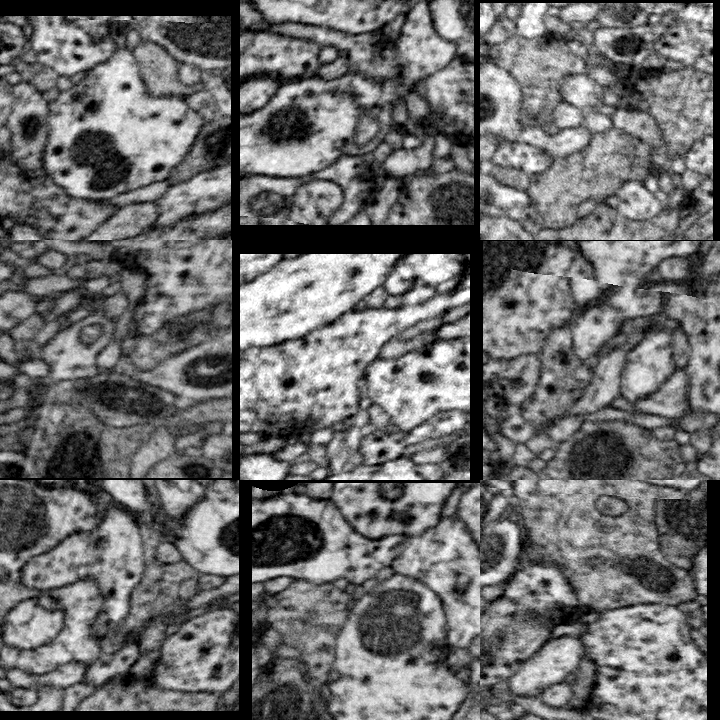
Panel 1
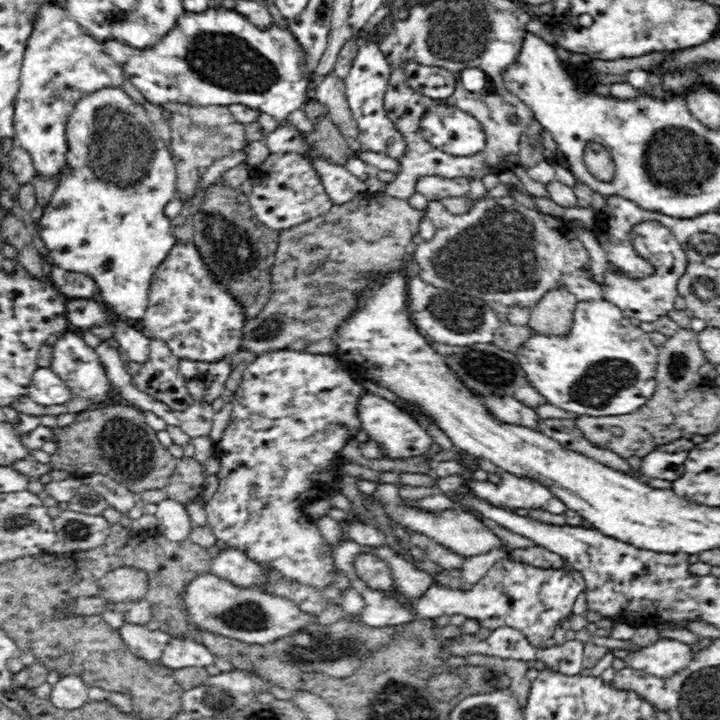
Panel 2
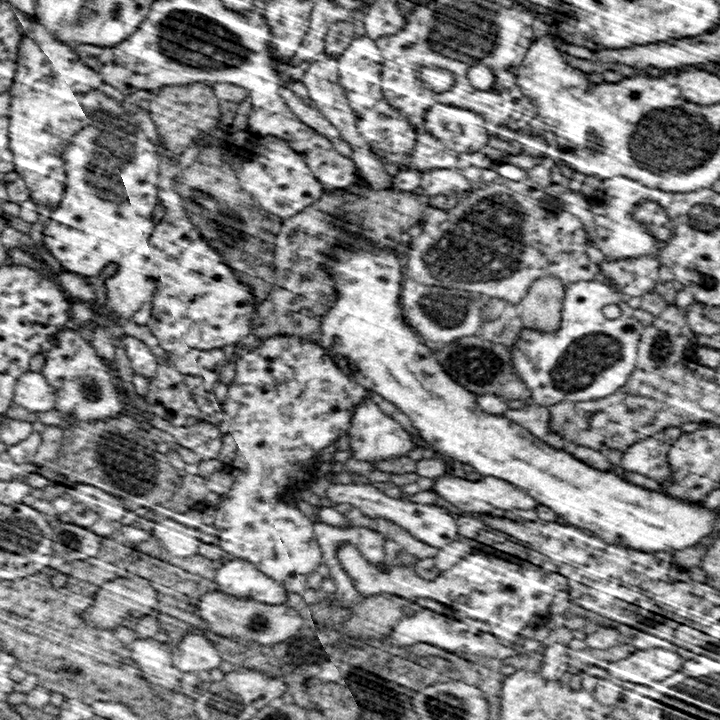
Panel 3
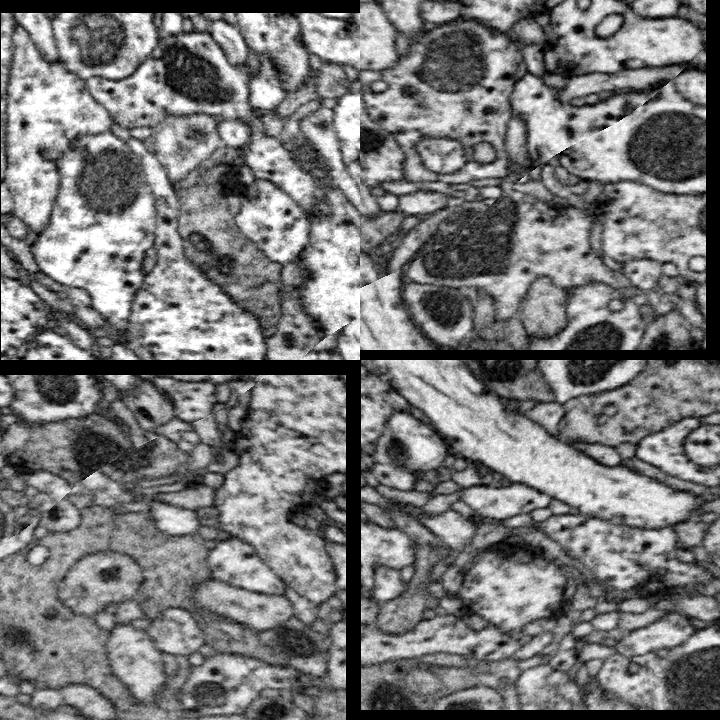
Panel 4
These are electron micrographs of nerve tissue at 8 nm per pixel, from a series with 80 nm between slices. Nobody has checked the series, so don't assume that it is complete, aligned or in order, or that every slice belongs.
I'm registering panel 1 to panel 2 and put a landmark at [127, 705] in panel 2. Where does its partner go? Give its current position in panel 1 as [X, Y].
[581, 213]

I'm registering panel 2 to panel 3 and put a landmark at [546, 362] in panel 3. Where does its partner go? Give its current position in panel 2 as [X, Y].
[562, 375]

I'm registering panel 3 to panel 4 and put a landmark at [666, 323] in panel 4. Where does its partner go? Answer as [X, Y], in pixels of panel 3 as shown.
[662, 330]

